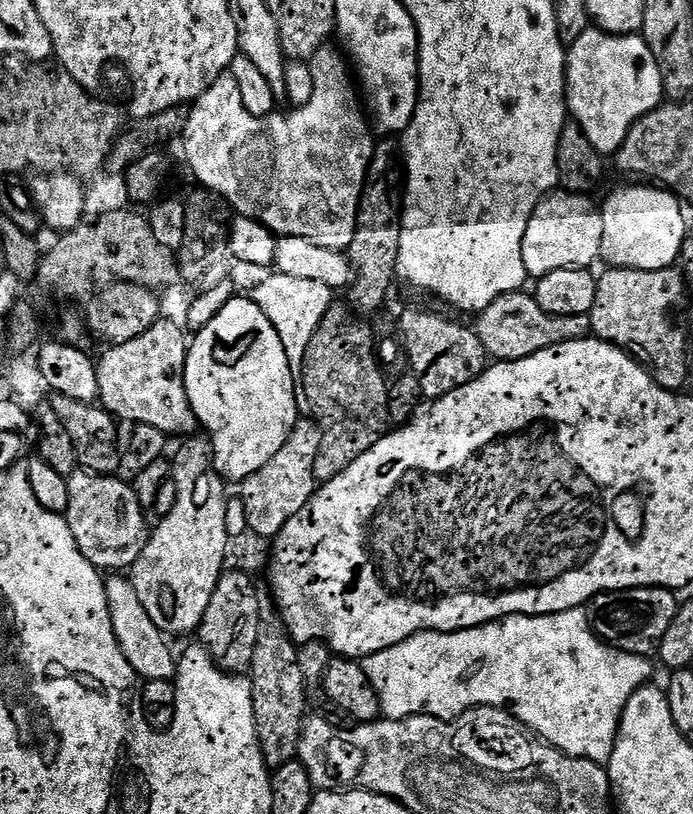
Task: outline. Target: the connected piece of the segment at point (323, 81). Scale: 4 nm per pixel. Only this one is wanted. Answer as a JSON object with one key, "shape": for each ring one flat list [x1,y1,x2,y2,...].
{"shape":[[322,47,312,55,312,97,310,102,299,105,293,111,296,113,292,116,292,128,268,129,263,119,250,114,250,110,242,106,238,82,234,82,231,74,225,74,216,79,191,105,182,145,197,182,205,184,200,186,209,193,217,192,221,197,216,196,225,205,228,203,233,213,257,220,277,237,310,238,310,242,315,244,346,250,354,238,360,199,377,141,372,140,374,128,362,107,353,69,345,53,339,47,332,47]]}

